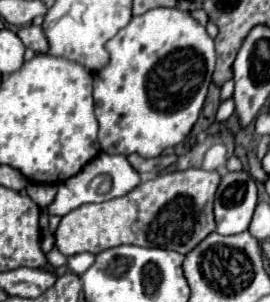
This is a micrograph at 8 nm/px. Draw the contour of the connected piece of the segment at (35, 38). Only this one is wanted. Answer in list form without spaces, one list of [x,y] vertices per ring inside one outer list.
[[[26,25],[26,27],[20,27],[20,31],[16,33],[20,37],[20,41],[30,47],[34,53],[46,53],[48,51],[48,43],[46,43],[46,37],[42,33],[42,27],[36,27],[36,25]]]

